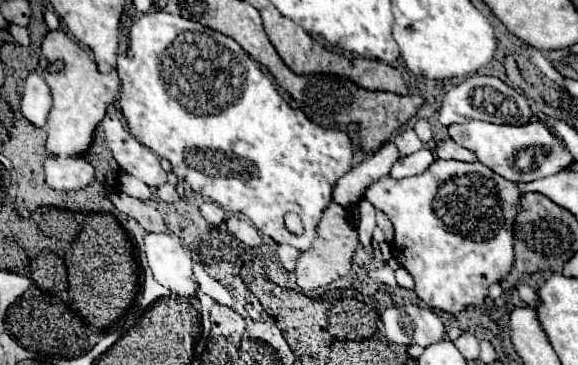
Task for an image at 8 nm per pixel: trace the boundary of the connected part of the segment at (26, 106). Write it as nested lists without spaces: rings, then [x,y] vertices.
[[[30,74],[24,84],[24,94],[22,94],[22,114],[38,128],[46,124],[48,112],[50,112],[50,90],[46,82],[38,74]]]

